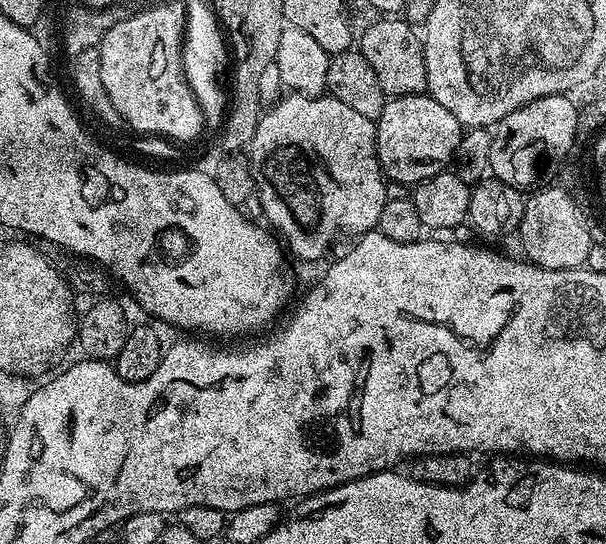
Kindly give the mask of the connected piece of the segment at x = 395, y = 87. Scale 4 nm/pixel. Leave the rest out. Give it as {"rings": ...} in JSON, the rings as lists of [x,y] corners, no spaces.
{"rings":[[[381,16],[378,19],[378,22],[373,22],[366,28],[362,38],[360,35],[359,49],[367,64],[371,64],[371,69],[375,71],[379,88],[389,98],[426,93],[429,85],[422,35],[404,17]]]}

